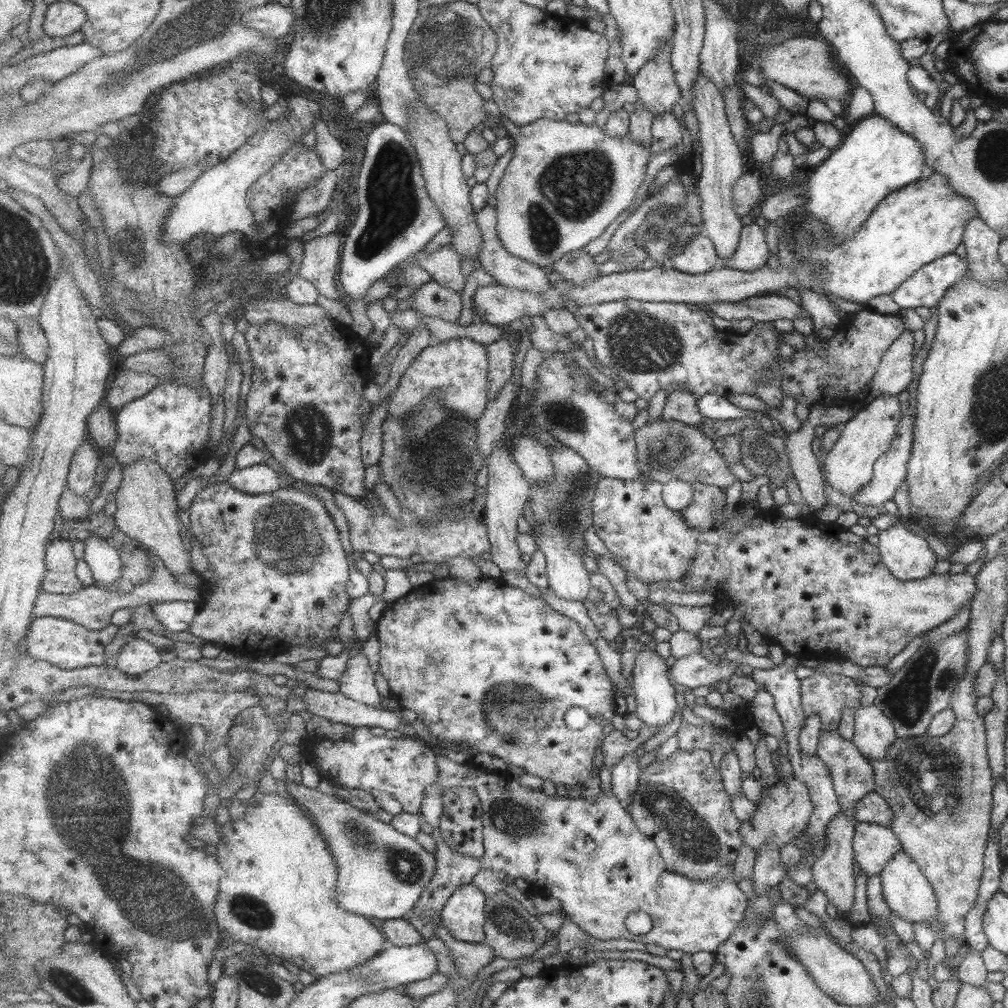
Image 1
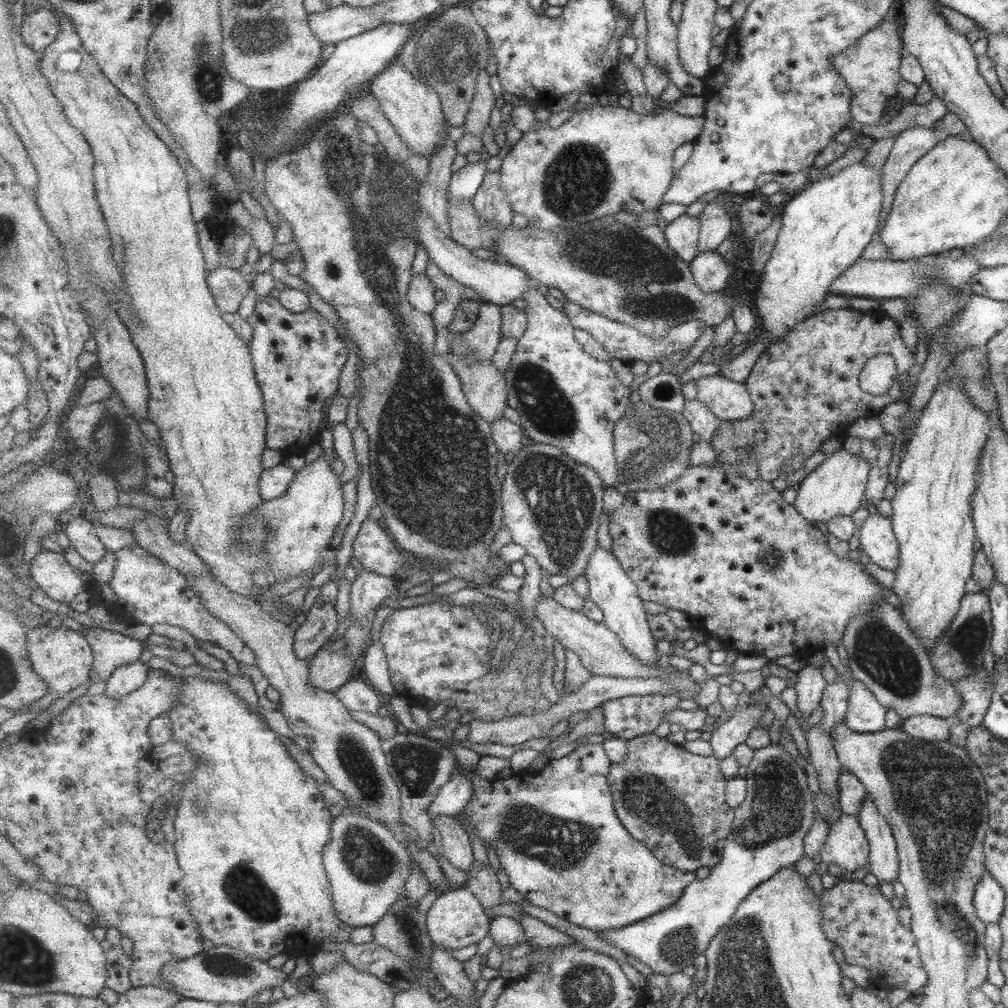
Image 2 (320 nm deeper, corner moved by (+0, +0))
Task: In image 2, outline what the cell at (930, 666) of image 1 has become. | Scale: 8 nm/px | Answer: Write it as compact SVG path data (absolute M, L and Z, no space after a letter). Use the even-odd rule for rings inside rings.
M981 592L969 593L961 599L960 610L952 620L950 630L938 638L934 648L929 650L928 659L937 676L952 684L953 681L974 675L974 670L982 666L983 654L990 648L991 639L992 611L988 596Z

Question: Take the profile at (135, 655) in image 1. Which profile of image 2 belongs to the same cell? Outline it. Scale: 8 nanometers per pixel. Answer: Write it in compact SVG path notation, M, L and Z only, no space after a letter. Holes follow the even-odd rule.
M141 661L125 664L113 673L108 680L104 694L109 699L121 700L132 692L137 692L148 679L149 665Z

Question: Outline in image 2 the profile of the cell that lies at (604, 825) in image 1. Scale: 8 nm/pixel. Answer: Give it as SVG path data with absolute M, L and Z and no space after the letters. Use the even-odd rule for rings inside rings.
M586 744L585 746L575 748L568 755L559 759L553 759L548 764L548 767L541 772L529 773L528 771L522 771L521 773L513 774L504 781L501 781L499 778L481 779L473 771L465 771L460 765L457 765L454 770L454 776L463 773L473 781L473 798L471 802L468 802L467 808L462 813L469 816L473 833L481 838L483 844L489 844L494 848L501 867L508 875L511 887L519 892L524 899L528 900L531 905L551 911L557 917L561 917L569 923L577 925L577 927L590 929L597 934L611 929L615 931L619 928L631 927L637 922L662 913L667 908L671 908L673 904L678 903L689 885L693 881L698 880L696 878L696 871L683 872L681 869L666 865L644 842L637 840L621 822L620 817L616 813L612 787L608 781L608 774L612 770L612 763L603 744Z

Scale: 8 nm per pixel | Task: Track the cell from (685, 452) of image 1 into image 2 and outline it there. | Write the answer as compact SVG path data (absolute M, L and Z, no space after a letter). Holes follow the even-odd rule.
M642 400L631 403L625 416L617 422L615 430L617 467L620 469L621 484L627 485L630 491L649 491L669 486L671 482L679 480L691 467L691 454L693 446L698 439L691 423L685 419L683 413L671 410L654 408Z

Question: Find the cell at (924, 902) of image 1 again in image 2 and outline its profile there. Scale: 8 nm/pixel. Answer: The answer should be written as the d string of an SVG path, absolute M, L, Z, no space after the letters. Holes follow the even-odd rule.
M867 794L863 797L856 817L868 839L869 873L878 881L884 880L892 884L893 879L898 879L899 858L891 826L880 815L873 799Z

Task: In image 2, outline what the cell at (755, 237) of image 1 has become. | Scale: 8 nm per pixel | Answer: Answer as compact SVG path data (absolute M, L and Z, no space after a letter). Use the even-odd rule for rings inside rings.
M716 250L697 255L690 267L703 292L725 291L733 284L733 265L725 263Z

